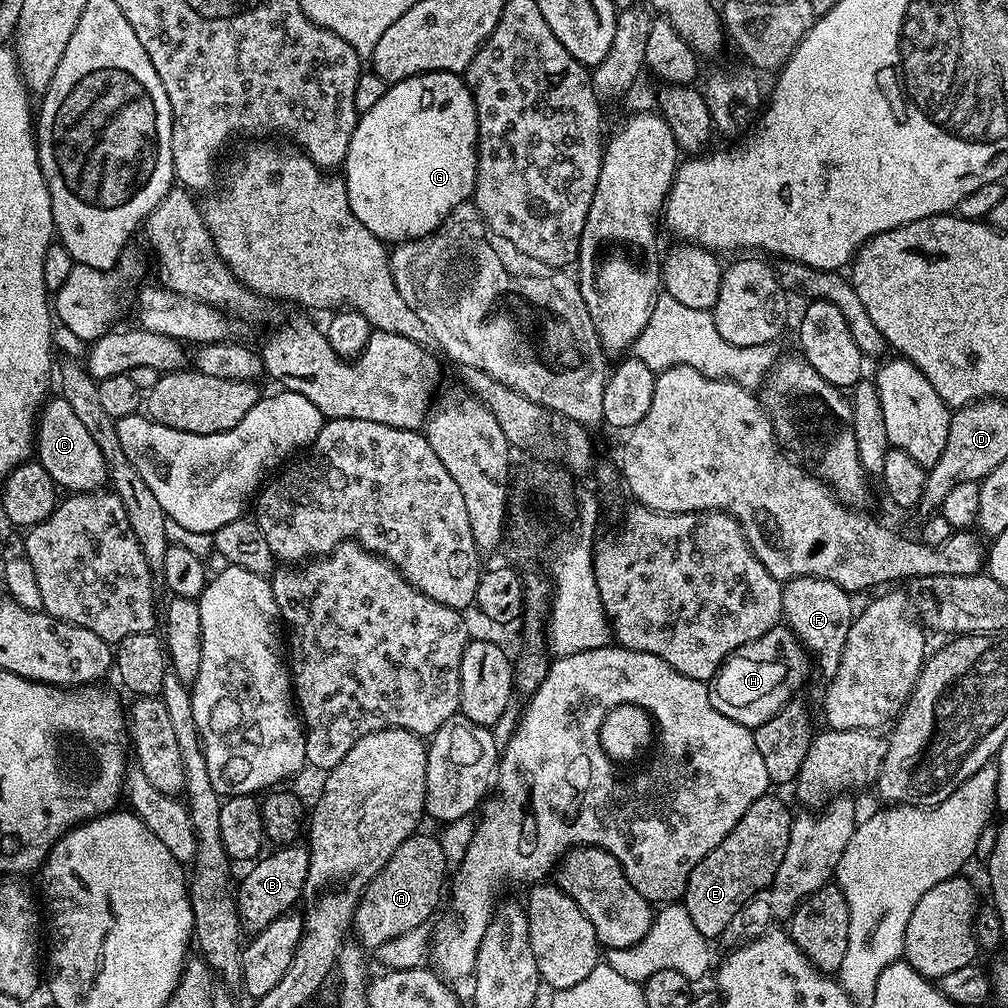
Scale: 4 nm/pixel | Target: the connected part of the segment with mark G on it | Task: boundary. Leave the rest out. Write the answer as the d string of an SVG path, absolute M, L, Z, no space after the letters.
M423 72L421 76L411 76L397 84L389 84L386 94L382 94L382 99L377 104L370 106L370 110L359 113L354 134L350 138L350 150L346 150L346 158L342 165L342 179L350 198L350 210L354 210L354 218L358 218L358 222L362 222L362 226L366 226L370 234L385 242L417 240L430 235L459 204L467 204L473 199L476 191L477 134L476 103L467 83L457 73Z

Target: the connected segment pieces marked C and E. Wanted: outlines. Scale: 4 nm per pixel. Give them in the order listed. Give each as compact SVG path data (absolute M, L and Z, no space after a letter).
M62 398L49 399L40 409L34 429L34 456L65 493L98 492L109 483L102 451L74 410L70 410L70 402Z
M765 794L758 798L758 802L742 814L734 830L722 838L720 845L709 856L702 858L690 874L682 903L703 936L715 938L723 932L727 933L732 920L745 911L744 903L751 896L759 897L767 890L778 874L778 866L782 866L794 812L772 795Z

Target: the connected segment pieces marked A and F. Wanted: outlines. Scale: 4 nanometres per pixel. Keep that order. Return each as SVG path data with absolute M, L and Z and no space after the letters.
M417 834L406 838L406 842L402 842L402 846L398 846L398 850L394 850L394 854L390 858L390 862L386 862L386 866L382 866L382 870L373 878L372 883L360 893L360 904L356 907L356 913L352 915L352 932L354 933L355 939L359 943L363 944L365 949L375 950L382 947L386 942L390 942L392 938L398 938L402 934L406 934L410 930L415 928L423 928L429 922L428 919L436 912L436 907L440 904L440 895L445 895L446 892L446 880L444 884L444 875L447 874L448 869L450 869L450 863L446 856L443 853L443 847L440 845L439 839L435 835L432 836L423 836L423 834Z
M799 576L782 587L783 623L792 629L797 640L815 657L815 667L817 664L828 678L838 670L842 650L846 646L846 634L850 634L854 619L852 600L853 597L842 590L842 586L817 576Z

